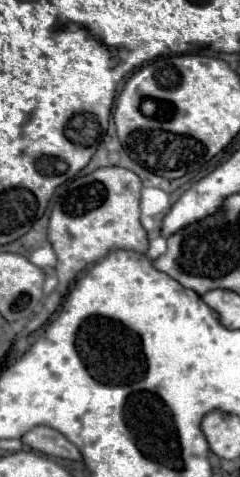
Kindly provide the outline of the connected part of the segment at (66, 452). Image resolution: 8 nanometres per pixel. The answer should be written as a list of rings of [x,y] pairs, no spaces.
[[[36,426],[30,432],[22,436],[22,442],[28,444],[32,450],[38,450],[42,454],[54,456],[54,458],[64,458],[64,460],[82,460],[80,450],[66,440],[58,430],[50,426]]]

